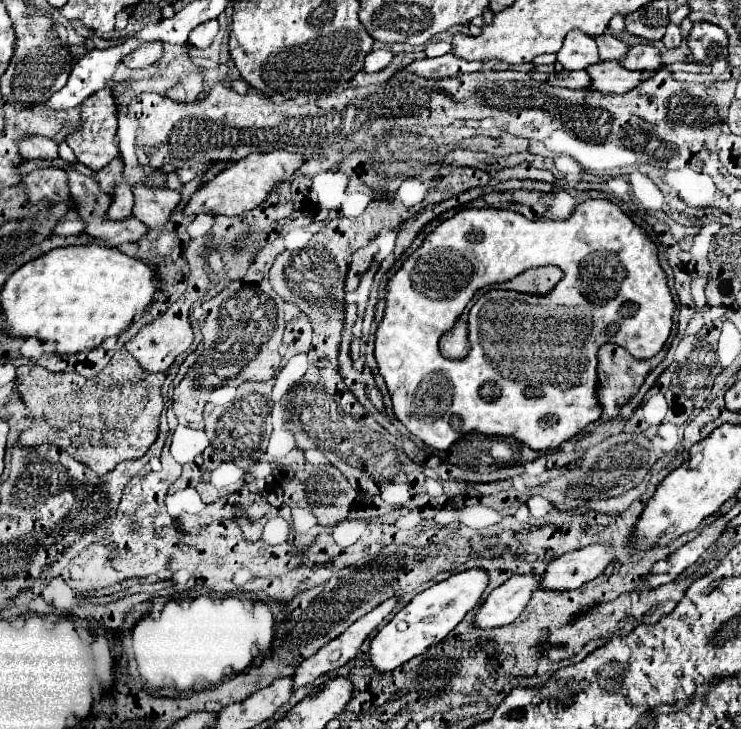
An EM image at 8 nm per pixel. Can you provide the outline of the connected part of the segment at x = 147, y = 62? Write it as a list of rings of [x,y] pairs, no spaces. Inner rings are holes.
[[[151,42],[151,44],[143,44],[137,50],[133,50],[131,54],[127,54],[123,58],[123,64],[129,68],[149,68],[155,62],[159,62],[163,56],[163,42]]]

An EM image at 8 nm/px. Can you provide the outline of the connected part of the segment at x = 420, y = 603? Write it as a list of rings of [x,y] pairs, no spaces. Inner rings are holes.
[[[469,568],[463,572],[451,574],[447,580],[437,582],[435,586],[419,592],[403,610],[399,610],[393,620],[383,626],[371,642],[371,662],[375,670],[389,672],[413,656],[423,654],[429,646],[441,642],[455,626],[479,606],[483,592],[489,586],[489,572],[483,568]]]

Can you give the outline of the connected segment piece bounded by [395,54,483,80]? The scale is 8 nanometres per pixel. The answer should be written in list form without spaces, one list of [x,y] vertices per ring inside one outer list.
[[[445,54],[439,58],[413,60],[409,66],[397,70],[395,76],[397,74],[417,74],[427,80],[441,80],[447,76],[463,76],[469,72],[477,72],[477,70],[481,70],[481,66],[483,66],[483,62],[467,62],[453,54]]]

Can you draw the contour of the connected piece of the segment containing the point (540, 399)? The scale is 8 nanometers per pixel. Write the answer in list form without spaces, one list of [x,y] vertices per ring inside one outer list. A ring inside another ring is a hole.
[[[585,200],[583,204],[579,204],[575,208],[575,214],[571,214],[567,220],[527,220],[525,216],[511,212],[511,210],[465,208],[465,210],[459,210],[453,218],[443,220],[423,240],[423,244],[403,262],[403,266],[391,276],[391,282],[385,288],[385,316],[377,328],[377,338],[375,338],[375,360],[377,360],[379,374],[383,376],[383,380],[387,384],[395,416],[403,422],[403,426],[413,436],[421,438],[421,442],[425,442],[427,446],[431,446],[435,450],[449,450],[461,436],[465,436],[469,432],[477,432],[477,434],[485,434],[485,436],[513,436],[515,440],[527,444],[531,450],[549,450],[549,448],[557,448],[561,442],[573,438],[587,424],[599,420],[599,416],[601,416],[601,406],[599,406],[597,394],[595,394],[599,346],[605,342],[615,342],[615,344],[623,346],[625,350],[629,350],[629,354],[633,354],[633,358],[641,358],[641,360],[653,358],[663,348],[665,340],[669,338],[669,332],[673,326],[673,312],[675,312],[675,304],[673,304],[673,296],[667,288],[667,276],[657,260],[657,246],[649,240],[649,236],[639,226],[635,226],[621,212],[621,208],[617,204],[613,204],[609,200]],[[537,266],[559,266],[563,270],[561,282],[557,282],[555,290],[551,294],[547,294],[547,306],[545,306],[545,302],[541,302],[541,296],[531,294],[531,296],[527,296],[527,302],[523,302],[521,306],[515,308],[517,312],[511,314],[513,316],[511,322],[509,320],[497,322],[495,328],[469,328],[471,350],[485,350],[485,354],[489,354],[489,358],[493,358],[493,360],[447,360],[441,356],[441,352],[437,348],[439,338],[455,324],[457,316],[463,312],[463,308],[467,306],[467,302],[473,298],[473,294],[479,288],[513,280],[523,270],[537,268]]]

